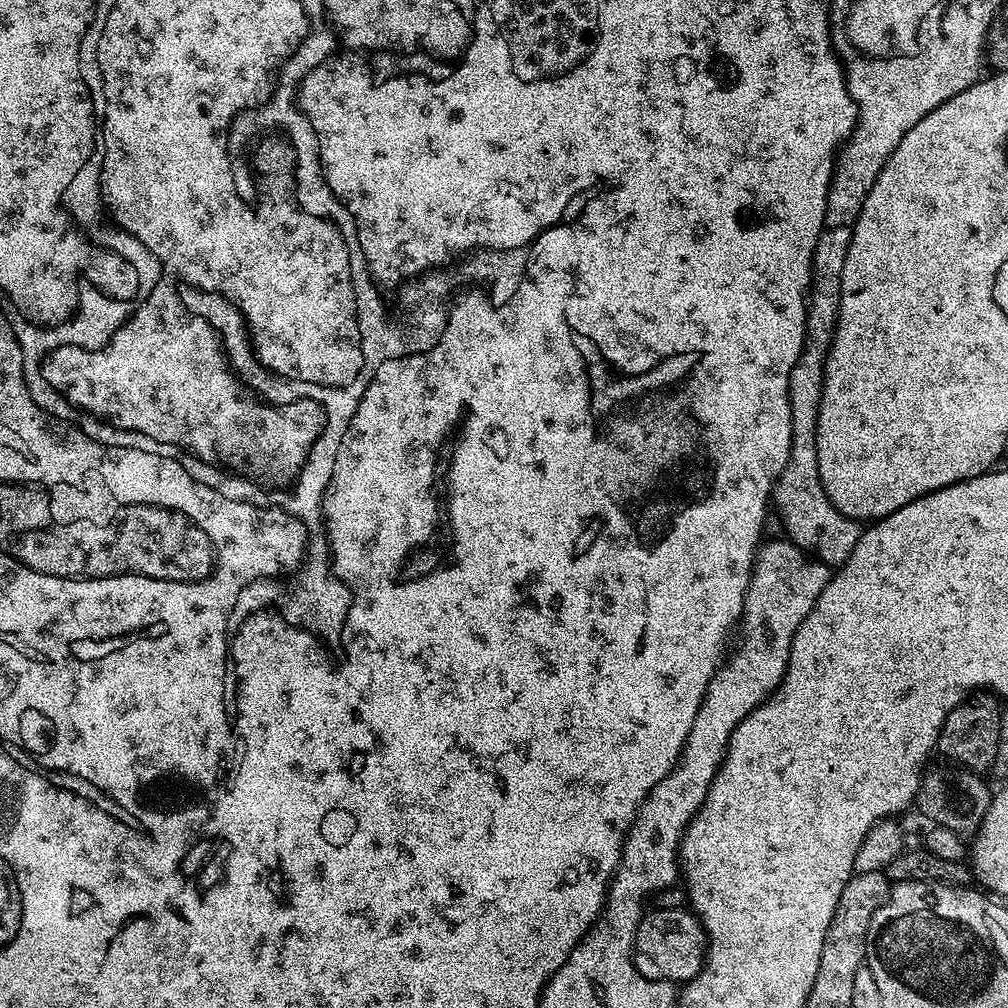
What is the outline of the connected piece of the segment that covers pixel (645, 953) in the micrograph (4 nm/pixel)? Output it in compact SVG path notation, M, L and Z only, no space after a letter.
M653 907L645 911L638 922L636 931L635 955L638 967L646 978L667 980L669 982L687 982L704 969L708 958L708 932L695 912L687 907L678 909L658 909Z

